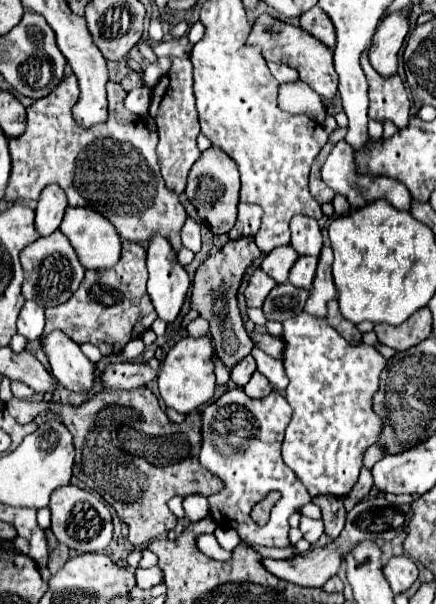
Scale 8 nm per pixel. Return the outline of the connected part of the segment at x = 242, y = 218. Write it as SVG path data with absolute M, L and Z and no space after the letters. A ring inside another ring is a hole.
M240 204L238 206L238 222L230 230L230 240L242 238L242 236L254 236L260 228L260 218L262 218L262 208L254 204Z

